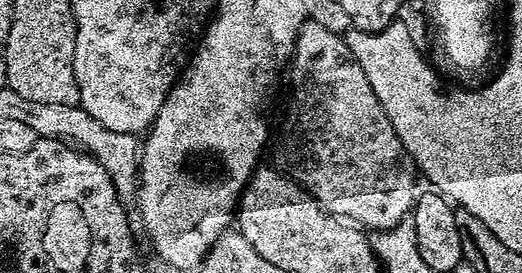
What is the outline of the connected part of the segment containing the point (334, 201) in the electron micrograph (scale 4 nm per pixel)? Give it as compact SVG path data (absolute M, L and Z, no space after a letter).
M305 20L300 26L296 46L292 49L291 66L292 99L284 114L284 131L274 138L275 165L283 168L292 181L299 182L329 214L368 232L394 228L411 215L418 197L418 171L402 140L398 140L398 132L394 132L390 116L386 116L378 96L374 96L374 88L370 88L370 80L366 80L366 72L362 72L341 35L311 20Z

